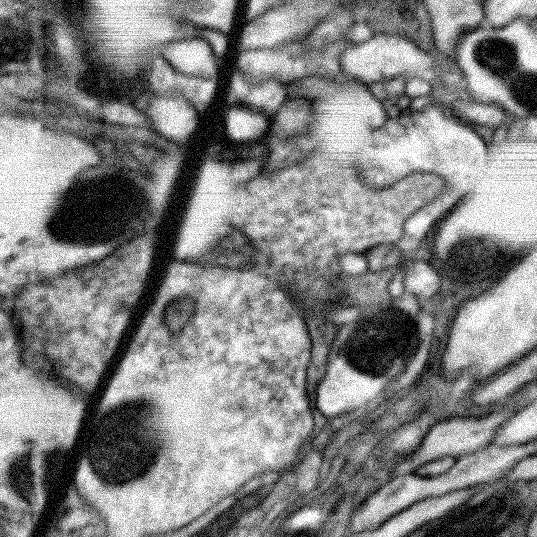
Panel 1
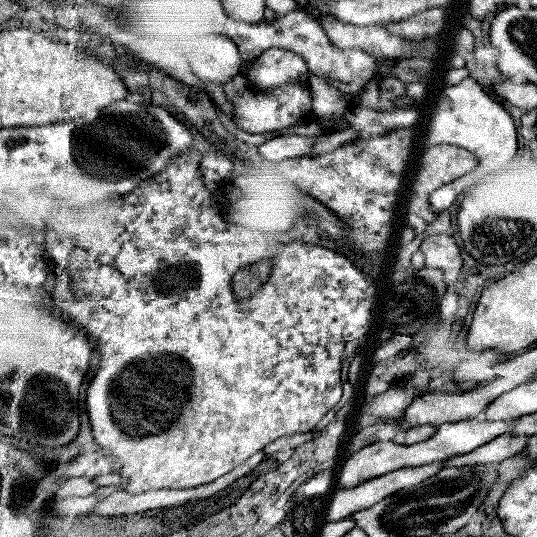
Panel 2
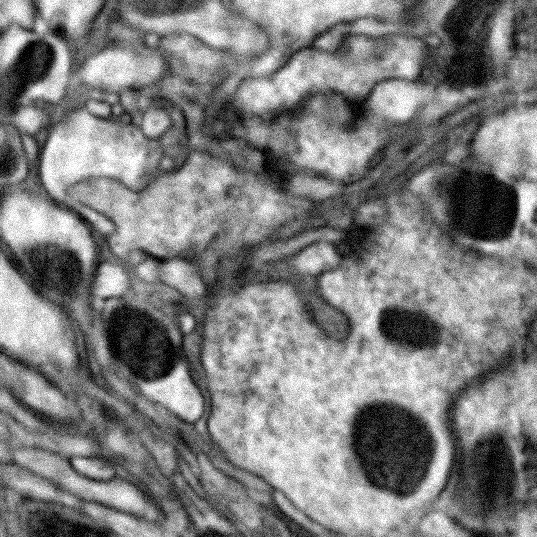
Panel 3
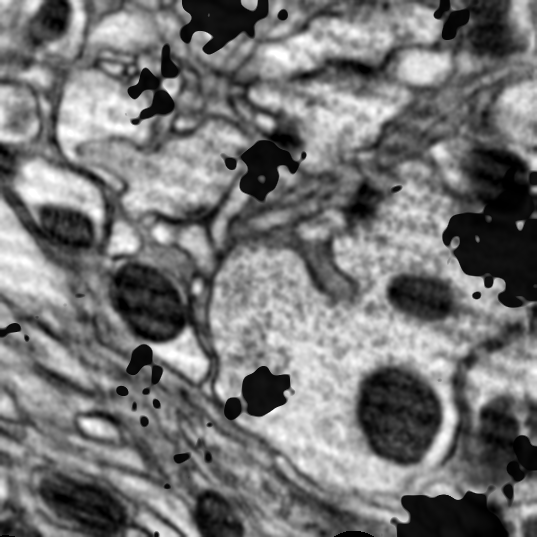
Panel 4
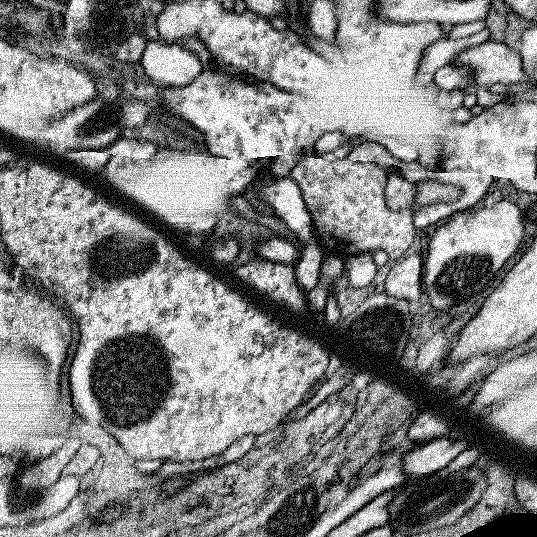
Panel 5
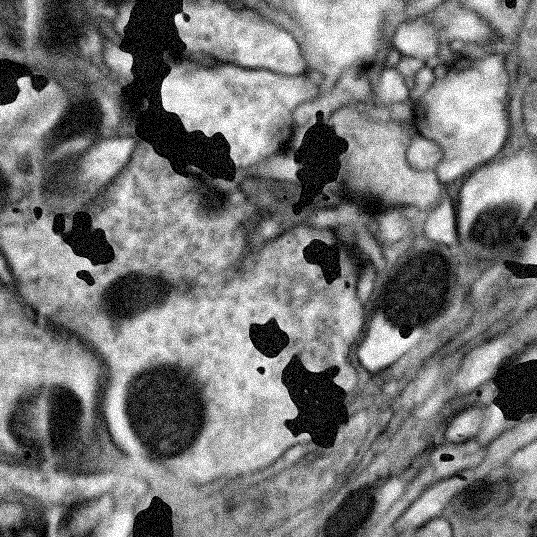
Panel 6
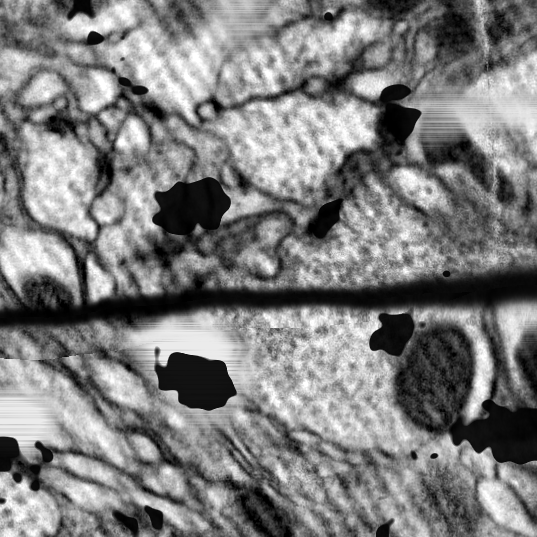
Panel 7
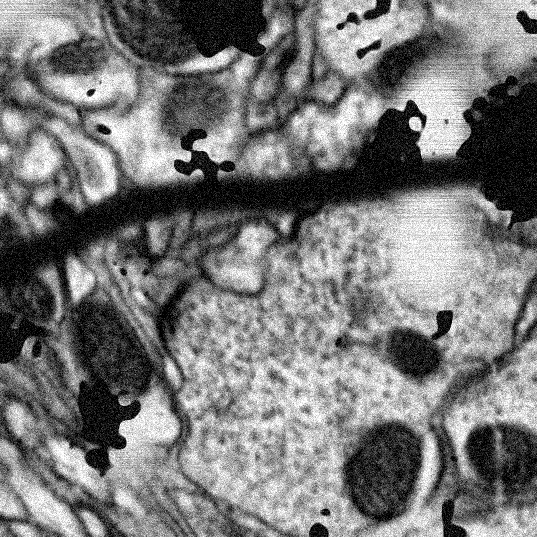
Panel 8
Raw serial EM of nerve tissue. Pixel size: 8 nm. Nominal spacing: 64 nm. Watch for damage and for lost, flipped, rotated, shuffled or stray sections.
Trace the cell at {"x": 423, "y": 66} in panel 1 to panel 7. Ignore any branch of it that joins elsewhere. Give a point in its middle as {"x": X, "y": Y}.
{"x": 44, "y": 87}

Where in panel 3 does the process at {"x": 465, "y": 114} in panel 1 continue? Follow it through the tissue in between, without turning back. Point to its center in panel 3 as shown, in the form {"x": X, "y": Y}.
{"x": 29, "y": 121}

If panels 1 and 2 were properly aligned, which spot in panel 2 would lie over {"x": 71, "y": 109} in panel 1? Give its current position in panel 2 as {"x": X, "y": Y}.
{"x": 107, "y": 41}

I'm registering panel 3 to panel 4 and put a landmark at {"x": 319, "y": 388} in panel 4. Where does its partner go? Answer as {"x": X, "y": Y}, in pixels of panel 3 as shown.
{"x": 314, "y": 422}

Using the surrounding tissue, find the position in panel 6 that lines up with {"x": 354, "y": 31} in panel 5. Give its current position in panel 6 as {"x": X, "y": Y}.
{"x": 310, "y": 2}

